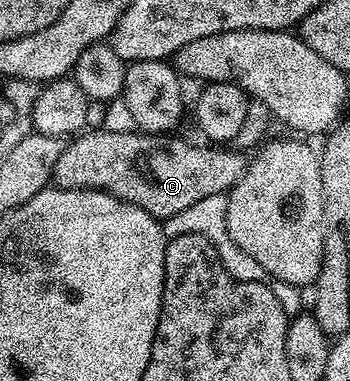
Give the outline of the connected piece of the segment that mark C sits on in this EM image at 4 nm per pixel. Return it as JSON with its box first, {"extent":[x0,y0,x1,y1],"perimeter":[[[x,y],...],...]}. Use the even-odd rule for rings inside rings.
{"extent":[53,129,248,221],"perimeter":[[[87,129],[74,136],[64,146],[61,157],[57,157],[53,183],[56,187],[65,189],[93,188],[94,191],[108,191],[118,199],[145,209],[155,219],[160,221],[179,215],[181,209],[189,209],[201,197],[222,195],[237,185],[237,181],[247,171],[248,156],[242,151],[228,149],[223,145],[203,145],[186,143],[183,139],[171,139],[167,133],[144,133],[134,131],[105,131],[102,129]]]}

